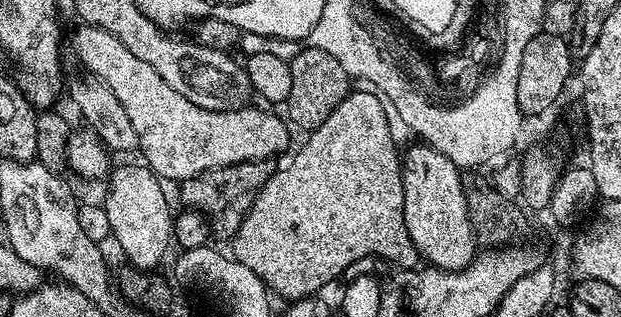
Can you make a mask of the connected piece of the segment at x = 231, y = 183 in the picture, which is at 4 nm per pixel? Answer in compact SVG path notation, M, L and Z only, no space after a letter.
M271 160L262 162L238 162L232 166L216 166L213 170L203 170L192 178L184 178L178 183L179 198L182 205L195 210L207 219L212 235L217 239L234 239L235 233L241 228L245 216L255 203L261 188L275 173L276 163Z

